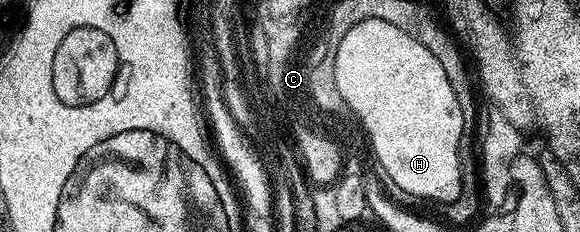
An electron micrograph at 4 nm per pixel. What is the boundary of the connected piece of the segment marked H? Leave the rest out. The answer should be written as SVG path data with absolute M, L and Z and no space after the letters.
M365 20L351 27L339 43L337 85L343 86L343 95L347 102L351 102L358 125L367 129L367 138L380 168L391 177L397 189L440 204L461 196L461 108L449 84L449 76L445 76L445 68L437 64L437 56L433 56L425 44L413 40L413 36L384 20Z

